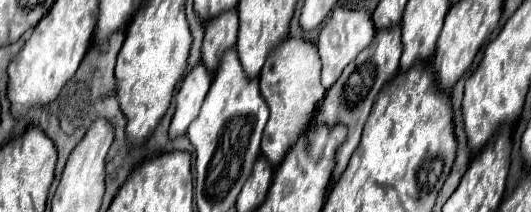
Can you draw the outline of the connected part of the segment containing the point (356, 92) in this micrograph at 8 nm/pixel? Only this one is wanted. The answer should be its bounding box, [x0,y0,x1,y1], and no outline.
[315,26,401,184]

